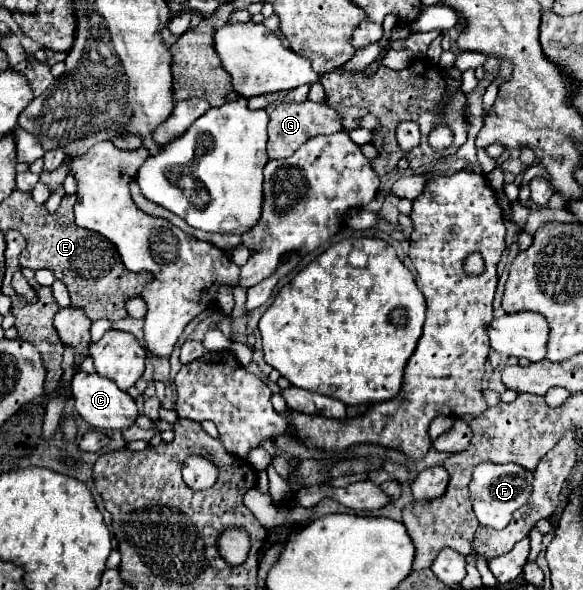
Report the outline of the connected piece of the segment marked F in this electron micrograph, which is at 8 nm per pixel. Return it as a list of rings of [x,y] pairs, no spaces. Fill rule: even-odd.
[[[482,462],[472,470],[472,480],[470,480],[470,500],[472,500],[472,510],[482,526],[502,530],[508,526],[512,514],[524,506],[530,498],[532,492],[532,472],[518,464],[492,464],[492,462]]]

